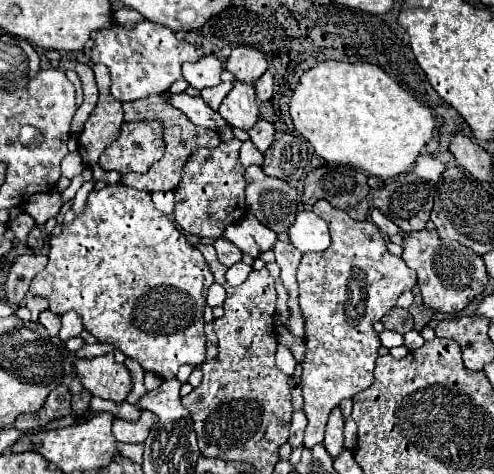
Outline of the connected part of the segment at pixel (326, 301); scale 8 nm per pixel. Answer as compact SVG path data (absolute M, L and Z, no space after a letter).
M317 201L313 213L319 215L331 231L331 245L323 253L303 255L297 281L299 281L299 307L305 317L305 361L303 361L303 411L309 419L305 429L305 447L315 447L323 441L323 431L327 417L341 399L355 397L359 391L367 389L373 383L373 369L377 359L377 349L381 347L379 335L373 331L373 321L381 319L391 307L395 307L399 295L411 289L417 283L415 271L411 271L401 257L395 257L387 251L387 243L381 237L379 229L371 221L355 221L345 211L331 207L327 201Z

